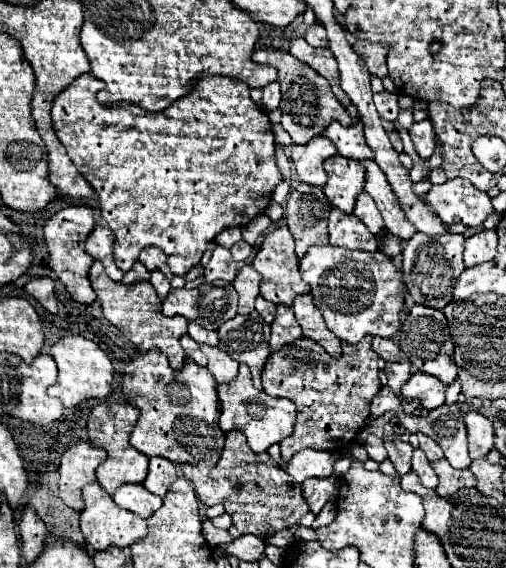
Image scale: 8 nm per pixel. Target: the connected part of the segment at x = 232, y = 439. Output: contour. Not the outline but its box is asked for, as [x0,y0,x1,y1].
[184,432,308,540]

